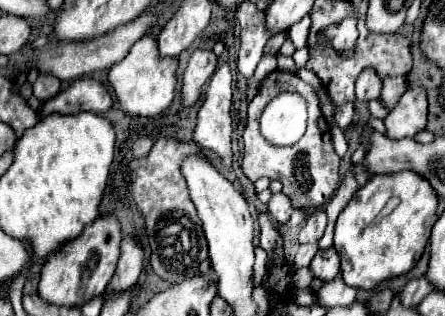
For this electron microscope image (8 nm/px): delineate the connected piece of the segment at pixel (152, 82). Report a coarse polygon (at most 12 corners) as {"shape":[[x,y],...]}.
{"shape":[[141,37],[109,69],[119,107],[137,117],[165,111],[177,63]]}

